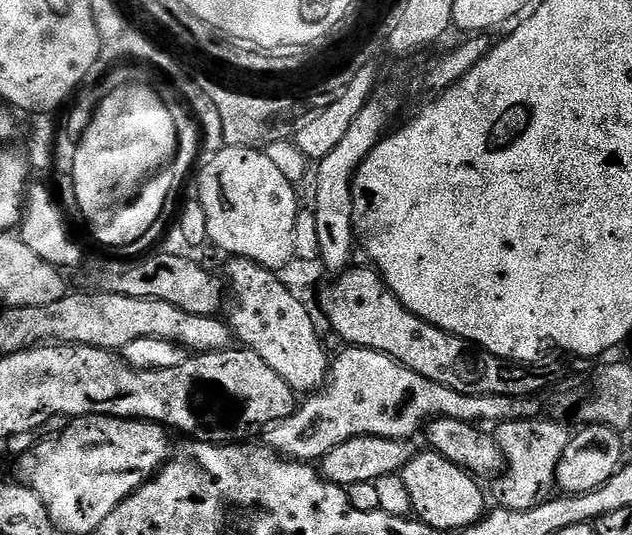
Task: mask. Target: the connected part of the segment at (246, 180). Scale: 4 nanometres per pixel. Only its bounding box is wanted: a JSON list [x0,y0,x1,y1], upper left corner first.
[197,145,301,272]

